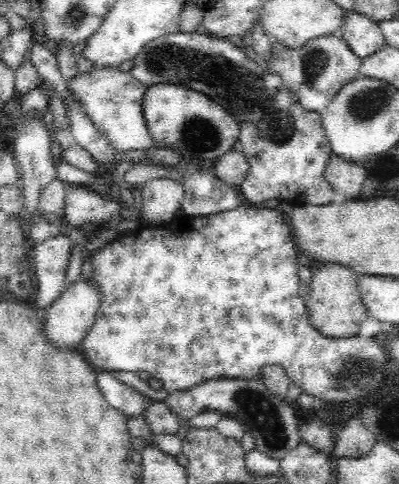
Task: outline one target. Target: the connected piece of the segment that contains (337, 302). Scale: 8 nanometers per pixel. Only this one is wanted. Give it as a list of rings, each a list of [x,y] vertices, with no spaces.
[[[322,264],[322,268],[314,270],[310,286],[312,290],[306,296],[306,308],[312,326],[322,336],[332,336],[332,338],[358,336],[362,320],[368,316],[368,308],[360,298],[358,272],[354,272],[344,264]]]

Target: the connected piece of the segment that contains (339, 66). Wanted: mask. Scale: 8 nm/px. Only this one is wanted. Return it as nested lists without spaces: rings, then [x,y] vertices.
[[[326,34],[314,40],[308,40],[306,46],[288,50],[282,44],[272,42],[272,52],[268,56],[268,72],[280,76],[282,84],[298,98],[298,104],[308,112],[324,112],[332,98],[356,76],[360,76],[362,58],[358,58],[352,48],[342,40],[340,34]]]

